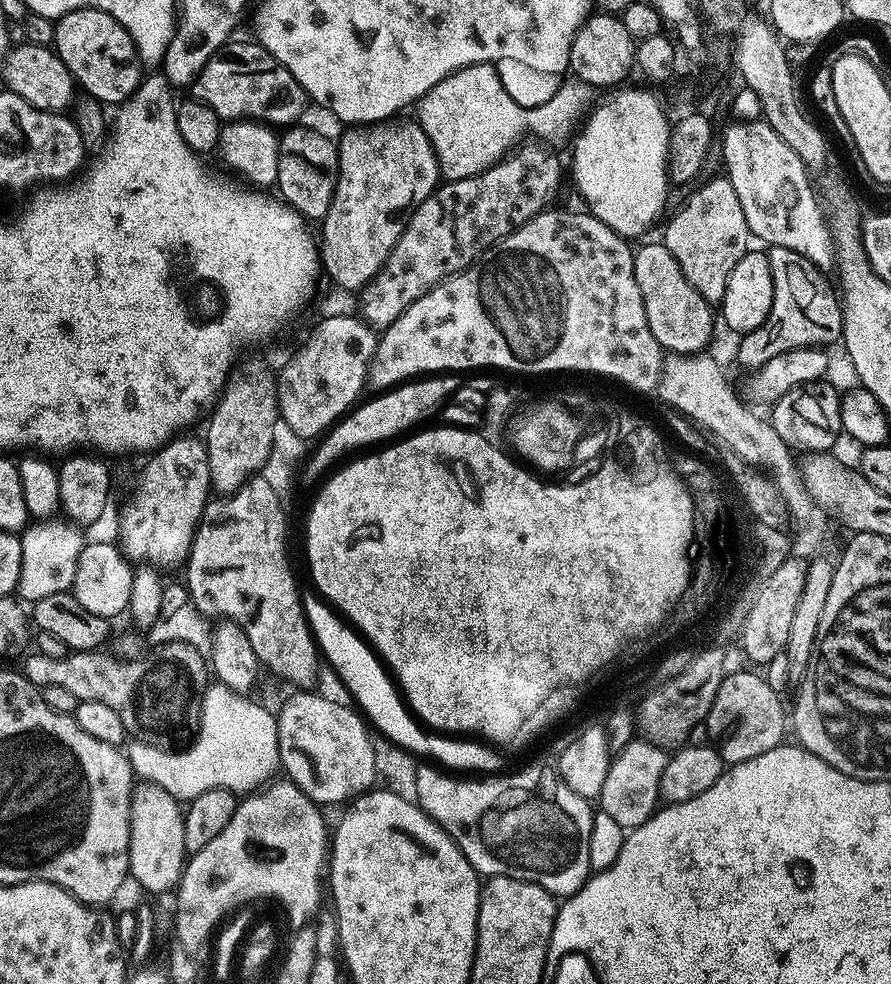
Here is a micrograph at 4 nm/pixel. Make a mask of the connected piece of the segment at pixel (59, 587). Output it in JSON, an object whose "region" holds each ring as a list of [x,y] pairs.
{"region":[[[48,518],[43,522],[29,523],[20,536],[22,566],[18,592],[19,595],[24,595],[28,602],[46,598],[46,594],[67,592],[76,578],[76,567],[80,552],[84,549],[86,537],[80,533],[83,531],[76,524],[56,519]]]}

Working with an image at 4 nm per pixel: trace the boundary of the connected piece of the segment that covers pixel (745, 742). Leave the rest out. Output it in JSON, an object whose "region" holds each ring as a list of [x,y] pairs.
{"region":[[[732,672],[725,675],[723,682],[718,686],[718,694],[708,711],[708,738],[714,745],[725,765],[741,764],[750,758],[758,758],[758,754],[766,754],[766,750],[779,748],[785,739],[786,732],[786,704],[782,701],[781,693],[776,692],[763,675],[756,672]]]}

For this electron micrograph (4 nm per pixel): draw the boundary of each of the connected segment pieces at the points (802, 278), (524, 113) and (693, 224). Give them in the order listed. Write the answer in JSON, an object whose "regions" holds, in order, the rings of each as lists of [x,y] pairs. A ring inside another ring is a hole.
{"regions":[[[[777,248],[767,249],[770,262],[770,274],[774,278],[774,302],[770,306],[770,314],[758,330],[750,330],[739,337],[740,345],[736,348],[736,360],[744,368],[758,370],[770,362],[770,358],[778,358],[778,354],[786,354],[795,348],[811,348],[813,346],[829,346],[844,335],[844,309],[838,298],[828,290],[817,269],[809,264],[804,256],[794,250]]],[[[491,63],[471,64],[459,68],[420,97],[418,123],[436,152],[441,177],[445,181],[461,180],[486,171],[501,159],[521,139],[519,136],[528,124],[532,124],[533,135],[544,142],[560,140],[568,131],[571,133],[572,116],[583,106],[587,92],[590,88],[583,80],[568,78],[550,102],[537,108],[523,108],[506,94],[506,86],[502,86]]],[[[719,175],[689,194],[688,201],[673,214],[662,236],[666,250],[674,254],[674,262],[678,262],[682,274],[686,274],[686,282],[713,306],[719,305],[726,294],[726,282],[734,266],[738,266],[750,250],[750,233],[746,214],[742,214],[742,202],[738,202],[738,194],[734,194],[727,175]]]]}

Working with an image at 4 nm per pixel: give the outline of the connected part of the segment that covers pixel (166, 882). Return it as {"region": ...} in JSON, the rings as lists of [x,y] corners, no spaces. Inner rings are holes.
{"region":[[[140,782],[133,787],[128,871],[131,879],[136,879],[146,891],[171,893],[179,885],[186,863],[183,825],[182,804],[176,797],[156,784]]]}

